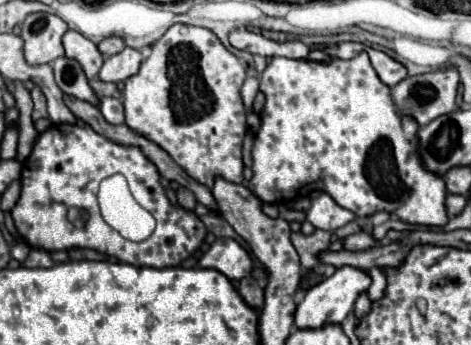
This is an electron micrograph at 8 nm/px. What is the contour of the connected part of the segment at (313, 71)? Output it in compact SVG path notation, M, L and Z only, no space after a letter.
M364 51L350 61L330 59L328 63L274 57L260 77L260 91L264 93L266 103L260 113L262 125L254 137L254 177L248 187L262 203L282 205L306 197L312 189L320 189L332 195L340 207L348 207L358 217L388 211L412 225L442 227L448 223L444 179L426 171L416 155L418 125L410 117L396 115L390 87L378 79Z

